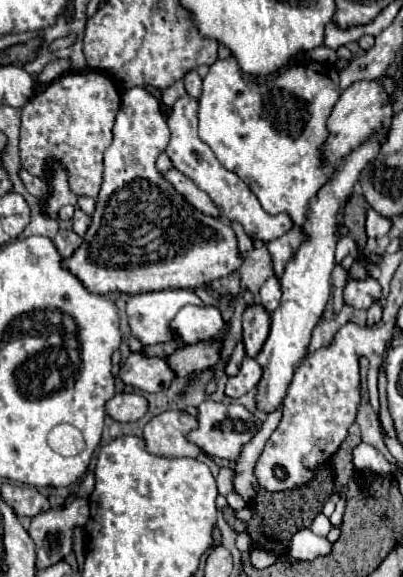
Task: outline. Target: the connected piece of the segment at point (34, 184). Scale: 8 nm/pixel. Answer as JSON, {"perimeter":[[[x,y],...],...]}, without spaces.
{"perimeter":[[[20,170],[20,178],[22,182],[26,184],[28,192],[34,194],[34,196],[48,196],[48,182],[42,180],[42,178],[36,178],[36,176],[30,176],[26,170]]]}

